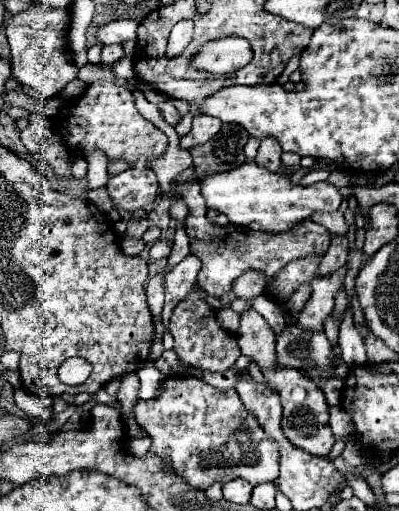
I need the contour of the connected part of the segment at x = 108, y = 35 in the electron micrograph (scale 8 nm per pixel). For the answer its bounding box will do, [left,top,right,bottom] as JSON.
[96,18,138,46]

